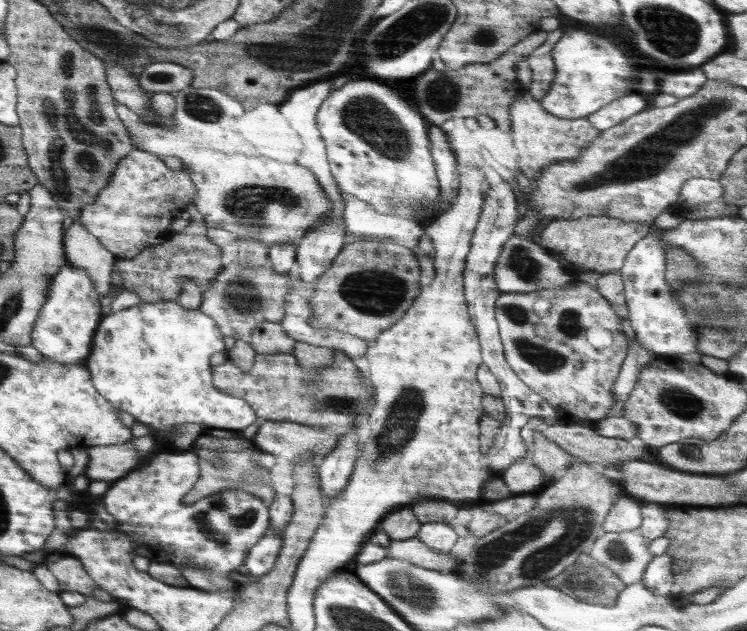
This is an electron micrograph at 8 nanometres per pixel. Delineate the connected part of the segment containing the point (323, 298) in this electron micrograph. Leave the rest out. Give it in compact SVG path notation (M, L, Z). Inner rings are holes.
M347 237L346 244L330 264L330 268L318 278L316 290L308 299L312 319L310 326L324 332L346 332L352 336L378 336L382 331L398 322L410 309L421 291L423 279L414 252L410 248L399 246L390 240L354 240Z

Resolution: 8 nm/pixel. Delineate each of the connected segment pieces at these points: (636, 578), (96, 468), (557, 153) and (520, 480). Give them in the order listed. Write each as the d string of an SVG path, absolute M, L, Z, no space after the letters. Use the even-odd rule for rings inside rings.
M638 530L605 532L594 542L588 555L610 568L627 586L640 582L654 554L648 552L649 538Z
M130 441L122 445L90 446L85 451L88 453L85 475L92 481L120 480L126 472L137 468L138 462L142 459Z
M529 91L515 96L510 103L510 116L513 143L518 149L518 167L531 183L535 182L544 166L555 164L562 159L572 160L578 157L580 151L600 135L600 131L592 126L586 117L567 119L550 114Z
M526 459L516 462L499 477L513 494L529 494L541 490L544 480L542 470Z

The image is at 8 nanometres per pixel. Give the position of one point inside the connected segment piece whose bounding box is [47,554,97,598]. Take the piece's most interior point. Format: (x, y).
(70, 572)

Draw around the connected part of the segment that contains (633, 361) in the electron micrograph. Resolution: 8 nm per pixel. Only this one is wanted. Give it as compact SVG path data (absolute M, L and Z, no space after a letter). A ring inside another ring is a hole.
M636 338L636 342L627 348L627 354L614 383L614 400L616 402L625 402L628 399L640 370L644 368L644 365L650 365L650 361L658 356L654 352L648 352Z

